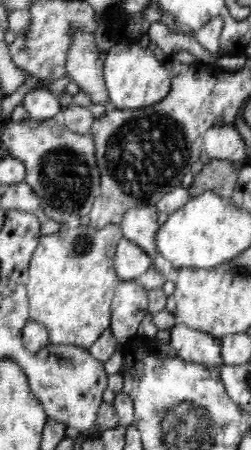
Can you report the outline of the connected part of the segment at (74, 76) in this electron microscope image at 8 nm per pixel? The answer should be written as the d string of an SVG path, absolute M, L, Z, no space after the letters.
M80 27L75 29L73 43L69 45L65 59L66 75L89 95L92 103L111 108L100 53L93 33L82 31Z

